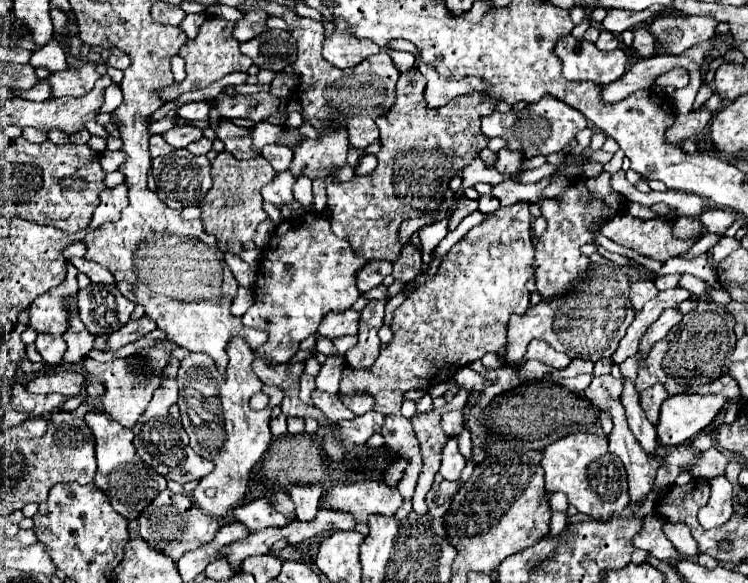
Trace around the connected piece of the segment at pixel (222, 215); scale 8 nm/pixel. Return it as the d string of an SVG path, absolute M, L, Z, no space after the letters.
M219 152L213 160L213 188L201 200L201 222L209 234L215 234L219 240L221 252L239 254L243 250L243 242L253 240L255 228L267 218L261 208L261 188L275 178L275 170L263 156L251 160L235 160L227 152Z

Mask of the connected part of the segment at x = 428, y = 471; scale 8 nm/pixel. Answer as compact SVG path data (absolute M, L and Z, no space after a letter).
M461 390L443 408L435 408L429 414L415 412L415 416L411 418L415 436L417 436L419 446L421 446L421 456L423 456L423 468L421 468L419 482L417 482L415 493L412 497L413 510L417 514L427 514L429 511L425 496L429 488L433 486L433 476L439 472L439 464L441 464L439 452L443 450L443 444L449 440L445 436L445 432L441 430L441 416L445 412L451 412L451 410L461 410L463 404L465 404L463 398L467 400L467 392L465 390Z

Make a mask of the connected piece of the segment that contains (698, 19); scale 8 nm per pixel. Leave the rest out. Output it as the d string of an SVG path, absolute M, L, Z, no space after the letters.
M661 16L649 30L671 54L681 54L715 36L717 20L713 16Z

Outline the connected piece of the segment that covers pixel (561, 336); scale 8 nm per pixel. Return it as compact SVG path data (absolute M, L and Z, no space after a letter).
M607 264L595 266L587 272L587 280L581 280L575 288L555 300L543 300L537 306L531 306L523 316L511 316L509 334L507 334L507 362L519 364L527 352L527 346L533 338L549 342L555 350L567 352L569 358L581 358L597 362L609 358L619 340L625 336L635 310L631 308L629 298L629 276L623 268Z

